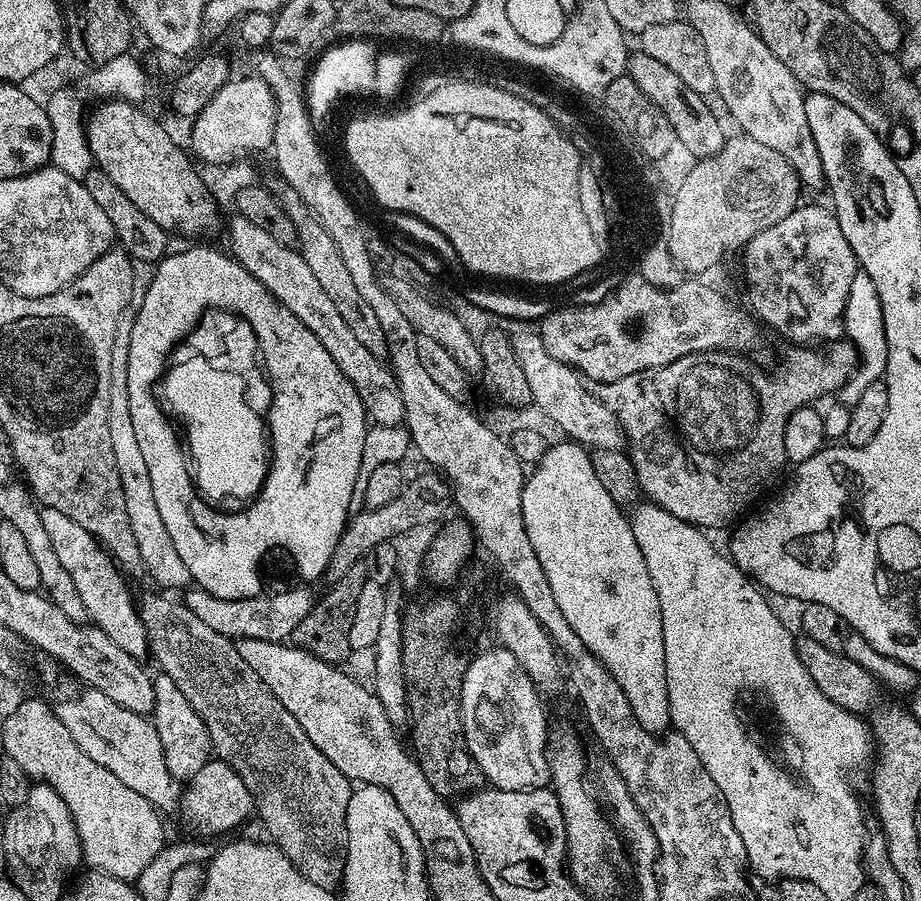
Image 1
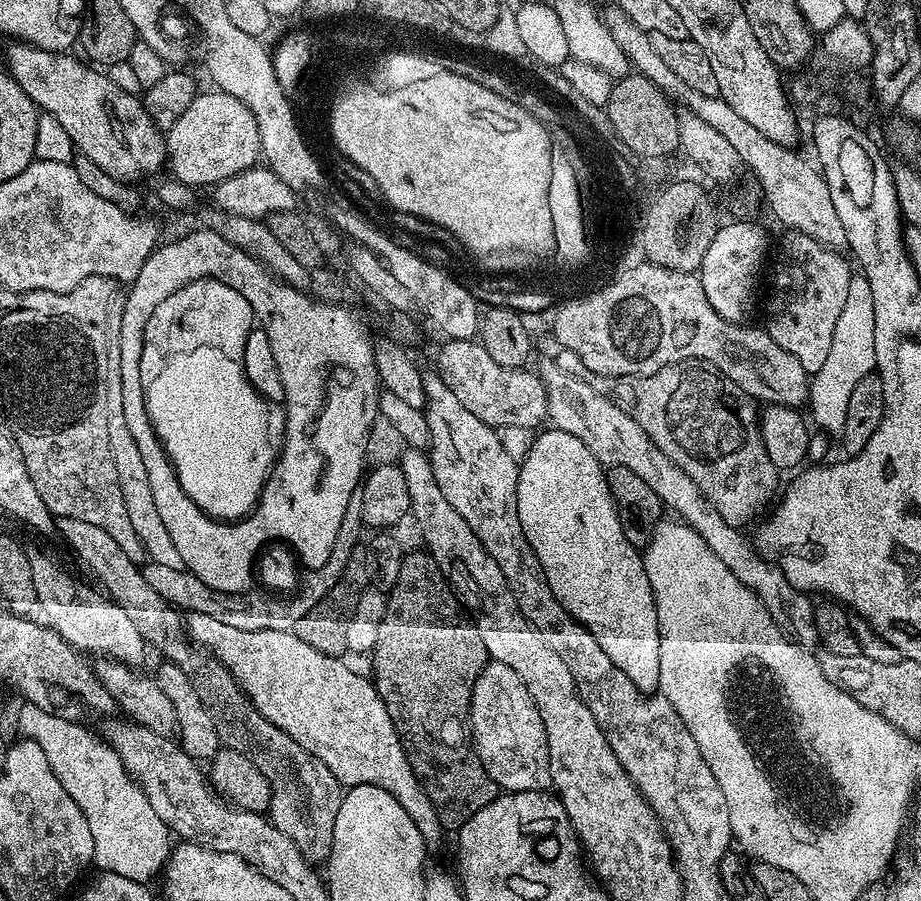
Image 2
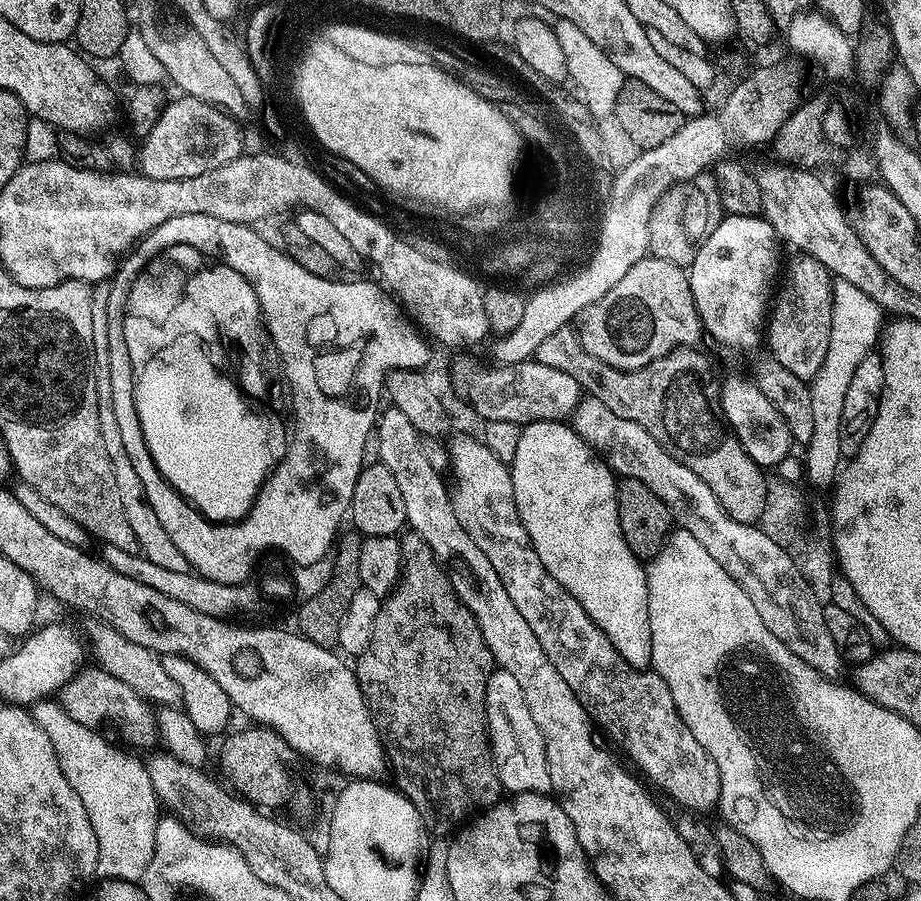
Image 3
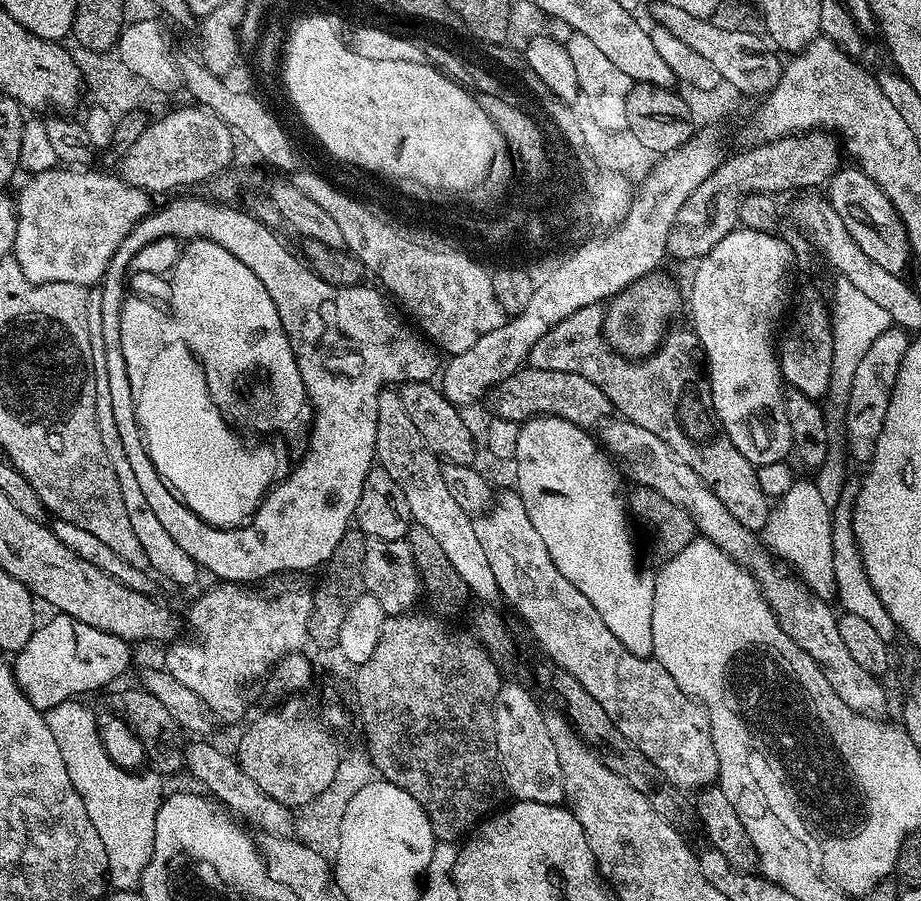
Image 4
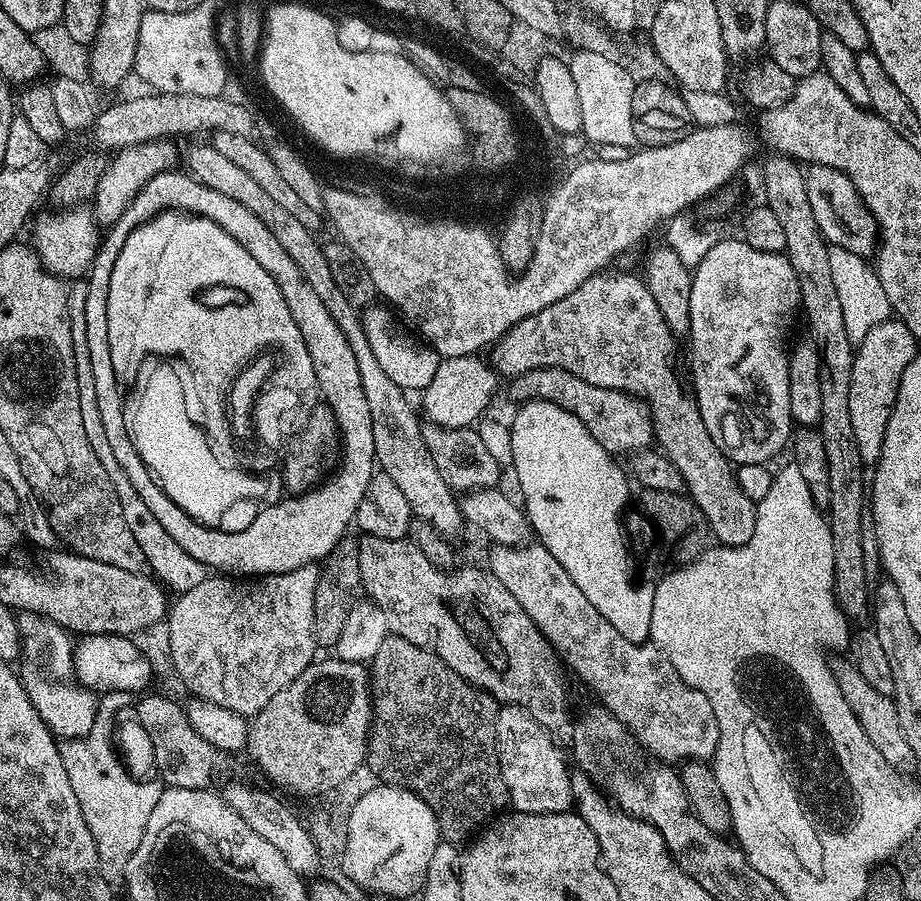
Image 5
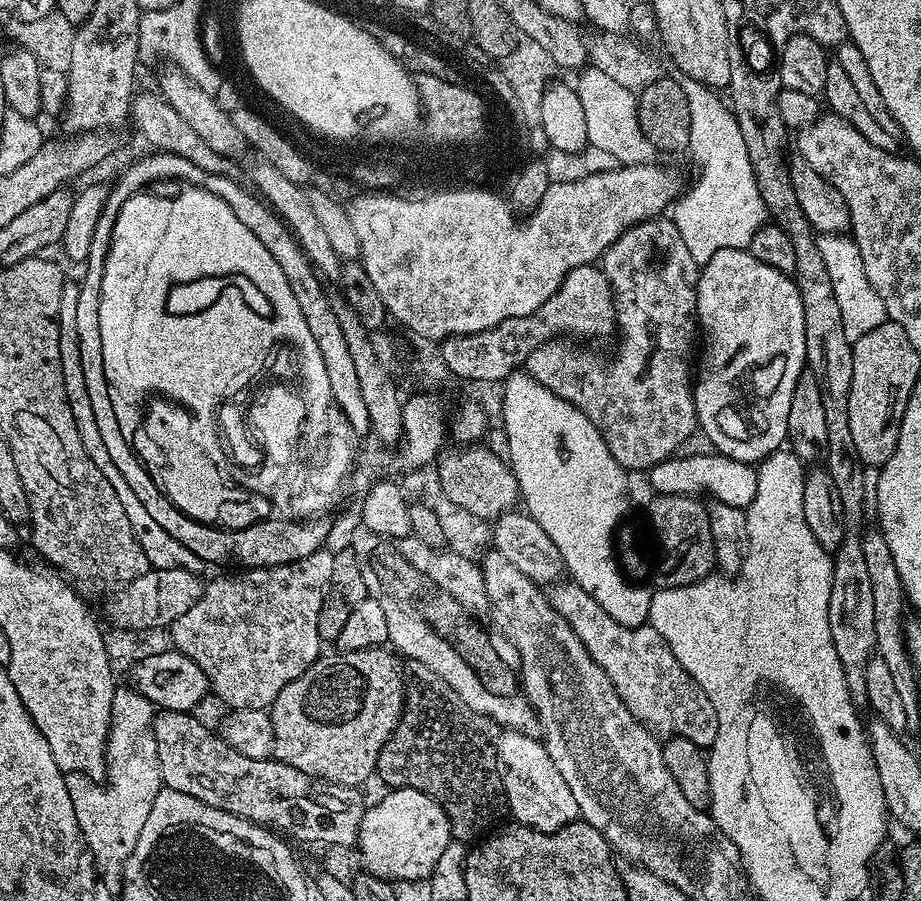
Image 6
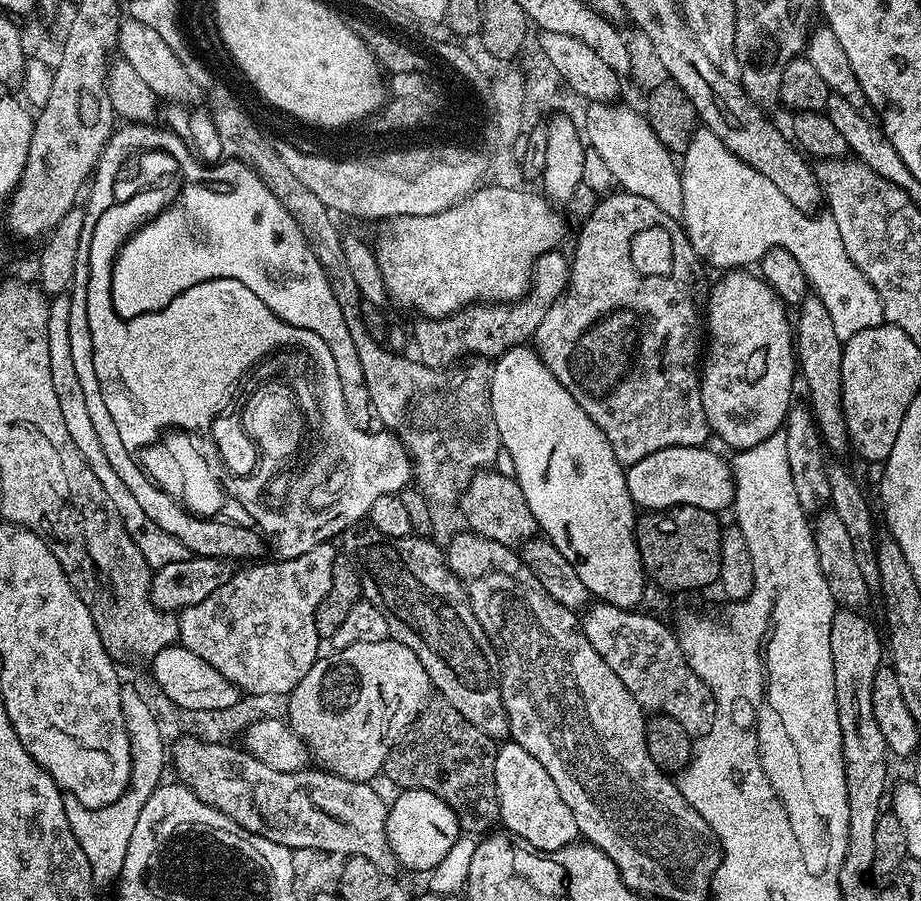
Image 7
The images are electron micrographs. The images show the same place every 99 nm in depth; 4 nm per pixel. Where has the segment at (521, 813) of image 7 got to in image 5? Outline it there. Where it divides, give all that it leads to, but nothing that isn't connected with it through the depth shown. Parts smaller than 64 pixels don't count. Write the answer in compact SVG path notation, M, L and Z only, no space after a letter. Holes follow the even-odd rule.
M513 704L501 707L496 716L496 751L500 753L502 778L508 787L508 798L511 807L517 812L526 814L558 814L567 812L573 807L572 777L570 768L564 765L564 756L556 749L548 729L531 716L525 708L519 708Z

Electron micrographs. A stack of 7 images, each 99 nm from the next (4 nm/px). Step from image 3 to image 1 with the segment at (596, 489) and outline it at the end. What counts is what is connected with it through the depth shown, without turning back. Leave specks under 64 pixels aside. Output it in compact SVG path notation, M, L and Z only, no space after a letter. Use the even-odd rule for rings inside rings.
M563 442L564 444L553 443L541 458L539 464L535 465L527 473L524 489L522 490L522 522L526 526L526 534L530 534L530 546L534 546L534 554L538 562L546 570L546 578L550 578L550 590L554 590L554 598L558 601L558 610L570 622L570 630L582 638L582 642L593 652L604 664L606 670L622 686L630 706L634 710L634 718L647 732L664 734L669 731L672 719L670 718L670 702L666 690L666 654L664 653L664 639L662 638L662 610L658 606L658 594L654 590L654 582L650 582L650 570L646 570L646 558L642 558L642 550L638 550L638 541L634 538L631 519L626 515L625 509L606 494L602 482L594 474L594 466L589 449L585 445L575 442Z

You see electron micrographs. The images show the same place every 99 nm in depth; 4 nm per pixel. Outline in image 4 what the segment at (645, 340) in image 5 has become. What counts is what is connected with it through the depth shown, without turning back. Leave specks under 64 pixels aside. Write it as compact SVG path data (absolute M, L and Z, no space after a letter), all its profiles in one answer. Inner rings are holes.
M600 304L588 305L584 309L563 318L553 326L544 337L539 338L537 344L530 350L527 363L538 370L558 370L566 374L582 374L586 382L594 382L602 394L612 403L613 409L623 419L634 422L634 426L642 426L650 430L650 434L658 434L666 446L681 460L698 474L698 478L726 506L738 522L751 530L759 533L760 528L767 529L770 524L770 500L762 494L756 477L757 465L752 464L730 442L724 429L720 427L716 413L712 410L712 391L706 379L705 369L702 367L702 349L700 340L695 331L688 332L669 331L660 341L660 347L643 360L629 360L627 356L619 356L608 347L604 339L604 313L605 309Z

